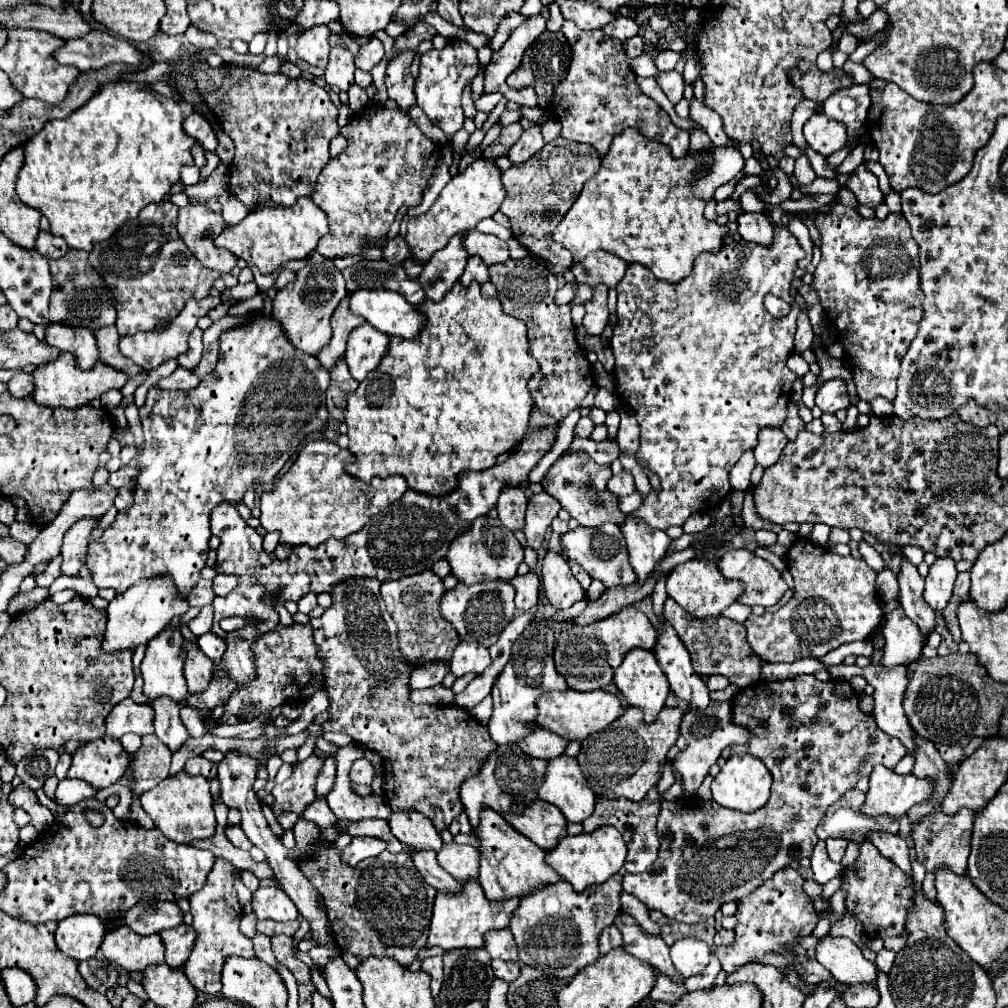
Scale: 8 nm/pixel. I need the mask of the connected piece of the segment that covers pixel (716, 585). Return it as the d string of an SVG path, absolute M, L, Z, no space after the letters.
M693 559L691 563L683 563L681 567L677 567L677 571L669 573L669 579L667 579L667 595L673 597L689 615L693 615L697 619L719 617L721 611L725 607L729 607L733 601L737 601L743 591L745 591L745 587L741 581L725 579L721 575L721 571L717 569L717 565L709 559L705 559L705 561Z

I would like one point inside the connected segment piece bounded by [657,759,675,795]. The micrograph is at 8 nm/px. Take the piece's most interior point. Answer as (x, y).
(667, 779)

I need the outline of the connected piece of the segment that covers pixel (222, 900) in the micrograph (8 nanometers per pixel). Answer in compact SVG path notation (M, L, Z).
M219 857L207 877L205 887L189 897L193 927L197 931L197 941L195 941L191 957L187 959L183 969L195 989L199 989L207 995L213 995L213 997L217 997L221 993L221 967L223 967L223 959L227 955L255 957L251 939L247 939L245 935L239 933L239 919L241 919L243 911L237 901L237 891L233 887L233 869L235 867L229 861Z

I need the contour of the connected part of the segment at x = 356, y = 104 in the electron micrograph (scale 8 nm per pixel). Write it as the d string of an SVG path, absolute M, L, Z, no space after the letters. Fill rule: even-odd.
M351 85L347 95L349 95L349 109L353 113L357 113L357 111L361 111L361 109L365 109L369 105L369 97L367 97L365 89L361 89L359 85Z

